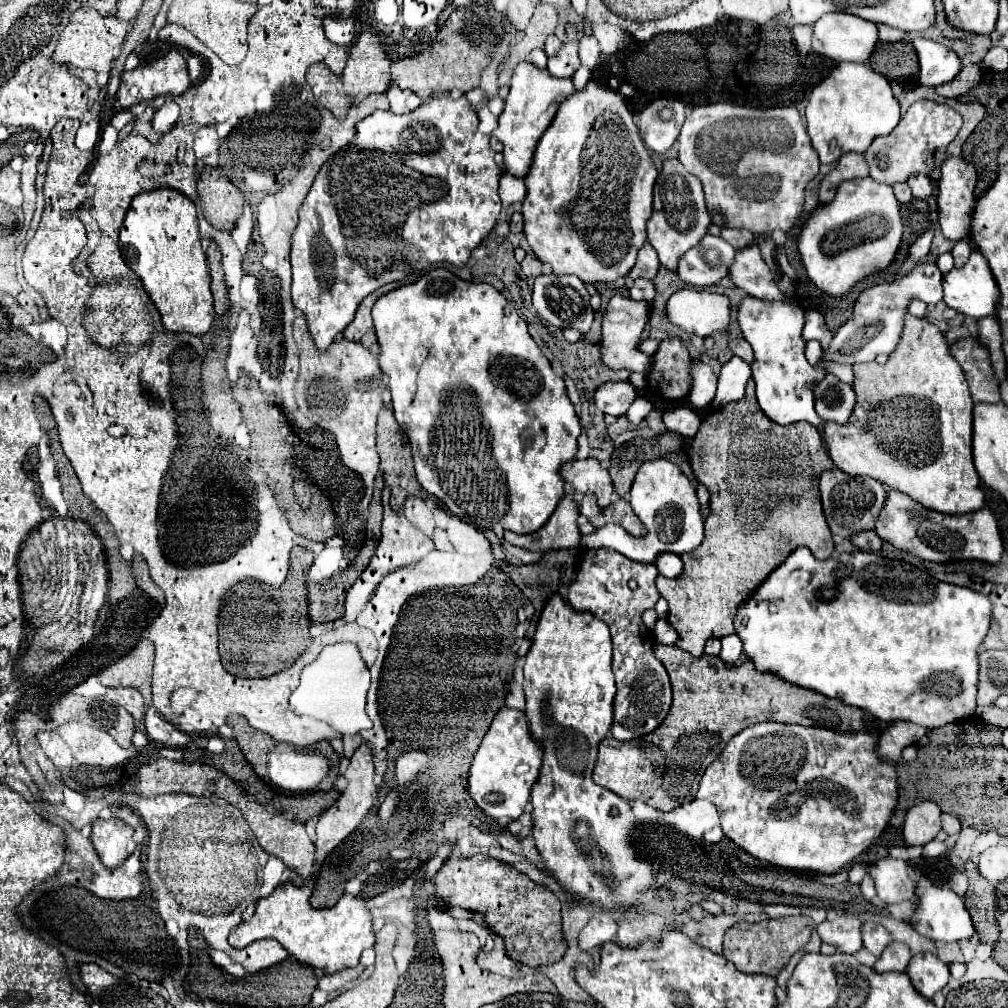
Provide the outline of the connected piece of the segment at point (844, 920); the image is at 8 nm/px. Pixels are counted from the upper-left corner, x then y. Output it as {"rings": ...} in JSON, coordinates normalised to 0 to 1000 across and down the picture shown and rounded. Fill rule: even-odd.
{"rings":[[[833,908],[825,914],[815,914],[810,924],[817,936],[827,938],[835,945],[849,945],[855,941],[853,912],[849,908]]]}

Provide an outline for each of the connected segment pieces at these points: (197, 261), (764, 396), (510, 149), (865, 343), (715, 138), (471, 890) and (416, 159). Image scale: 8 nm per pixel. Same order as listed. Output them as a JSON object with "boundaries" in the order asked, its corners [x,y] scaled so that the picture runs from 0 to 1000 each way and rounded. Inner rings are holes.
{"boundaries":[[[[153,188],[147,191],[139,191],[133,195],[125,219],[119,227],[119,249],[125,263],[141,277],[141,283],[153,303],[159,309],[161,322],[169,330],[188,330],[188,332],[204,332],[212,322],[212,297],[208,289],[208,273],[204,263],[204,253],[198,245],[196,235],[196,217],[194,205],[185,193],[173,188]]],[[[742,293],[732,303],[732,322],[748,348],[748,358],[744,364],[746,376],[750,376],[750,394],[754,406],[772,422],[802,418],[810,426],[815,426],[817,418],[808,406],[808,382],[812,382],[812,378],[815,378],[821,368],[800,358],[800,338],[796,336],[798,321],[799,309],[792,301],[764,301]]],[[[526,61],[516,63],[510,68],[508,82],[506,82],[506,94],[500,100],[500,110],[494,116],[494,126],[490,130],[490,136],[500,144],[500,168],[510,176],[522,176],[528,154],[532,148],[534,138],[548,122],[554,104],[569,92],[567,78],[552,78],[542,68],[530,66]]],[[[911,261],[901,275],[885,281],[873,281],[855,289],[847,303],[845,314],[827,330],[825,340],[815,348],[815,358],[847,362],[867,358],[871,350],[883,352],[891,342],[903,297],[915,297],[917,301],[935,299],[935,271],[929,261]]],[[[726,102],[688,106],[677,124],[673,150],[679,166],[696,180],[702,209],[716,211],[716,219],[720,219],[720,225],[742,227],[748,233],[764,233],[768,227],[784,229],[790,223],[798,203],[798,188],[802,180],[812,174],[813,164],[812,152],[808,152],[798,120],[788,104],[768,108],[746,108],[742,104]],[[738,134],[760,134],[760,148],[744,148],[732,160],[732,138],[738,138]]],[[[478,846],[456,852],[456,850],[446,850],[440,854],[440,858],[435,864],[435,888],[444,896],[444,898],[454,898],[458,902],[474,904],[480,908],[480,914],[486,922],[490,922],[492,928],[500,932],[502,947],[514,955],[520,955],[524,959],[540,959],[552,955],[563,941],[563,936],[558,928],[558,906],[556,906],[556,894],[554,890],[540,878],[530,876],[524,868],[512,864],[508,858],[498,856],[494,852],[482,850]]],[[[460,94],[456,96],[433,96],[421,100],[413,110],[401,112],[401,114],[391,114],[389,110],[371,110],[363,118],[359,118],[353,124],[353,136],[349,138],[347,144],[339,146],[331,156],[327,156],[315,170],[308,191],[304,193],[300,205],[298,205],[298,221],[290,231],[290,247],[288,247],[288,261],[290,261],[290,301],[296,309],[304,313],[304,322],[306,330],[310,332],[310,338],[315,348],[323,348],[323,344],[331,338],[335,330],[339,330],[345,320],[351,316],[353,305],[357,299],[367,293],[371,287],[389,281],[389,279],[399,279],[405,273],[411,273],[413,269],[419,269],[427,265],[429,261],[438,261],[444,259],[450,265],[460,265],[462,259],[466,257],[466,249],[474,245],[480,235],[492,225],[494,213],[498,207],[496,195],[494,195],[494,180],[496,180],[496,166],[490,160],[490,148],[486,146],[486,136],[474,132],[474,114],[466,106],[464,98]]]]}

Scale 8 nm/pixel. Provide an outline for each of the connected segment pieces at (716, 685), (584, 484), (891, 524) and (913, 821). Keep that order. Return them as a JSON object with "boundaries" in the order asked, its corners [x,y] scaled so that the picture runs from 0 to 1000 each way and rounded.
{"boundaries":[[[[655,638],[649,642],[649,650],[659,658],[667,676],[669,695],[665,711],[657,715],[645,731],[617,737],[609,735],[609,731],[595,735],[587,767],[593,779],[609,785],[621,795],[635,793],[655,805],[667,805],[679,795],[687,795],[700,761],[716,747],[730,727],[748,717],[770,715],[835,725],[855,723],[855,703],[780,678],[770,670],[754,668],[744,656],[732,662],[720,662],[710,650],[698,648],[696,652],[685,652],[685,648],[679,648],[671,640]]],[[[583,453],[577,457],[563,457],[558,461],[556,471],[560,477],[567,479],[571,487],[587,487],[593,493],[593,501],[601,503],[607,497],[607,475],[603,467],[595,461],[595,457]]],[[[883,487],[879,501],[871,513],[869,529],[873,535],[885,539],[889,545],[901,547],[917,557],[942,559],[942,557],[978,557],[990,559],[994,553],[994,535],[990,519],[980,503],[958,511],[935,511],[905,497],[893,487]]],[[[915,795],[899,807],[895,828],[899,838],[919,838],[933,824],[933,801],[927,795]]]]}

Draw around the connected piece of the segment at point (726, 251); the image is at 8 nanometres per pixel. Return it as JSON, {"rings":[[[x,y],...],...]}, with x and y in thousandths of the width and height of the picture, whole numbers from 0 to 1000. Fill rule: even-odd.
{"rings":[[[700,233],[673,259],[673,275],[683,283],[708,283],[722,273],[728,251],[728,245],[716,235]]]}

